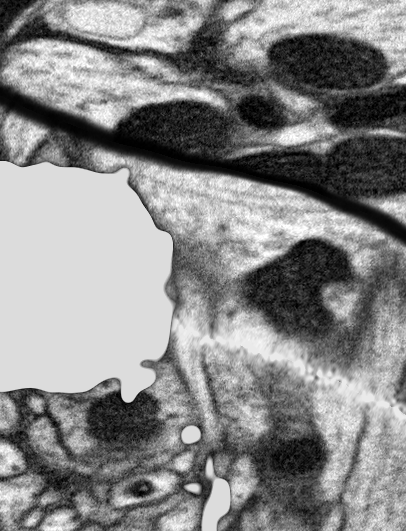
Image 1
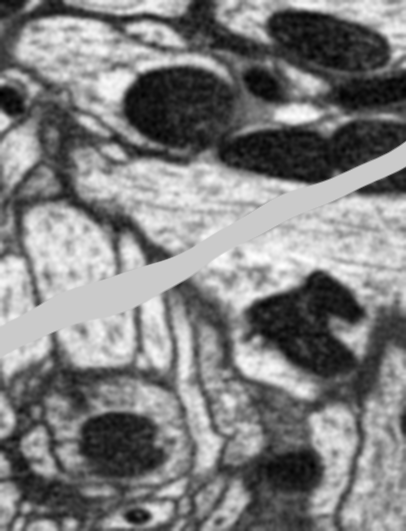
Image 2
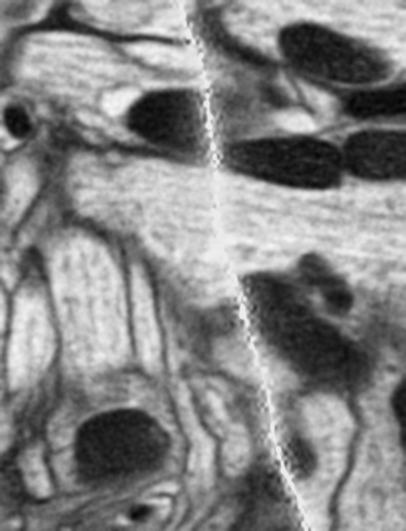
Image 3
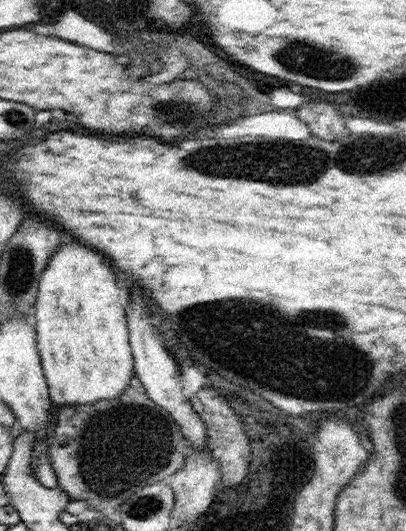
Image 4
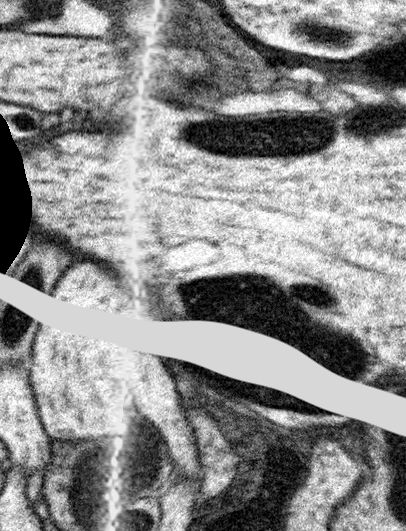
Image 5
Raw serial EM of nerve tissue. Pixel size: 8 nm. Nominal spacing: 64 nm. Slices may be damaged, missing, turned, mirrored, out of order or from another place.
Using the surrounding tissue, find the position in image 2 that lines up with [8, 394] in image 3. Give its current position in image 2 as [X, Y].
[3, 389]

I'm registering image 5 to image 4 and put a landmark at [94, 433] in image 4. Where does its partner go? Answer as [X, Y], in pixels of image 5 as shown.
[85, 464]

